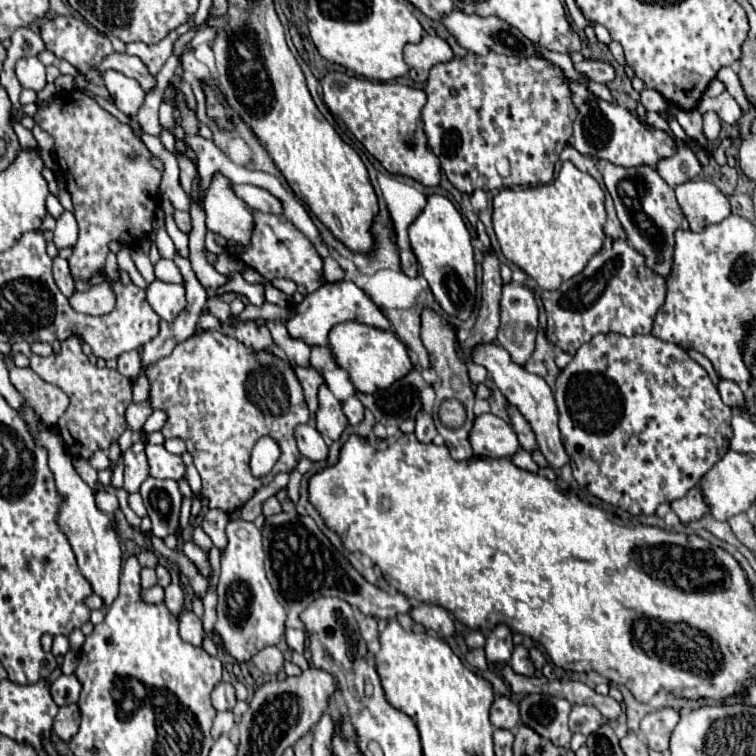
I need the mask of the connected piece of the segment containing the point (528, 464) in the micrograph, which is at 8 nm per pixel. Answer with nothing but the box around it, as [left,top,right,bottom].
[510,449,538,473]

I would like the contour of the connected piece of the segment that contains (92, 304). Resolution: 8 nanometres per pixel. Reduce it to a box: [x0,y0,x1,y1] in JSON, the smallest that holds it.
[68,281,116,315]

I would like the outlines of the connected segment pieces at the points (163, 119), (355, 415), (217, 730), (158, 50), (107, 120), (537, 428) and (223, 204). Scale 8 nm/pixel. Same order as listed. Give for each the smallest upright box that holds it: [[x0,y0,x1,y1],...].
[[160,103,174,131],[342,397,364,425],[210,713,234,739],[124,19,192,75],[34,91,162,279],[472,343,568,469],[204,173,254,245]]

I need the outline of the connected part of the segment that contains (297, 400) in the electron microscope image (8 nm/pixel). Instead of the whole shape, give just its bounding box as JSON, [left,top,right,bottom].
[146,331,310,513]

